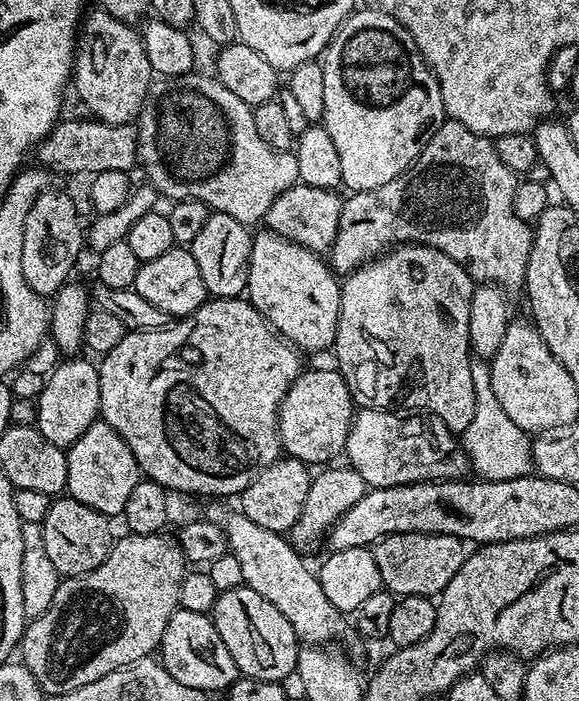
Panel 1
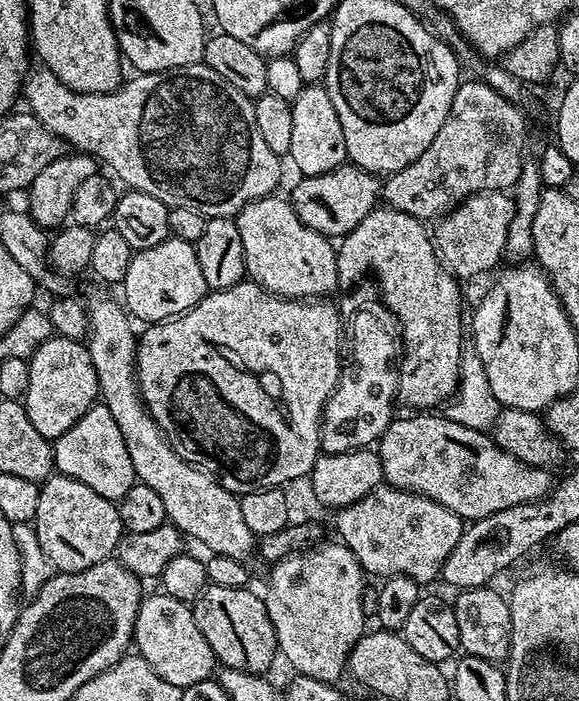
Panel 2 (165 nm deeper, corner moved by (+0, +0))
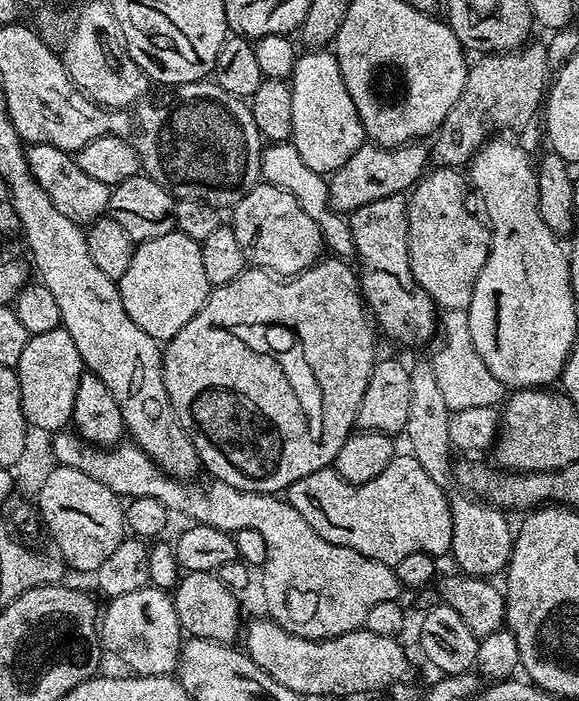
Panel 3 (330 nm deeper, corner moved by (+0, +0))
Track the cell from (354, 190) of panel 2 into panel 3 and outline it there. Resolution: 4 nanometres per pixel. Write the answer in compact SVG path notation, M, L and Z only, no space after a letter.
M365 142L337 172L331 173L328 189L332 209L341 214L351 214L362 206L370 206L370 202L378 202L378 198L407 193L425 175L429 164L430 148L427 143L409 142L396 148L382 148Z

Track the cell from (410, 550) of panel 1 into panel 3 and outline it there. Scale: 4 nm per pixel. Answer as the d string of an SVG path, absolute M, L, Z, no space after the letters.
M411 454L393 456L390 466L386 466L378 478L365 484L346 482L332 466L314 474L306 474L306 478L298 478L298 482L289 486L286 499L290 506L294 506L294 510L298 510L298 514L302 514L302 518L306 518L306 522L310 522L310 526L314 526L318 534L322 534L322 538L326 538L326 542L358 550L358 554L383 564L395 566L402 562L402 558L419 552L440 558L443 552L448 554L452 551L454 522L451 520L449 493L426 474Z

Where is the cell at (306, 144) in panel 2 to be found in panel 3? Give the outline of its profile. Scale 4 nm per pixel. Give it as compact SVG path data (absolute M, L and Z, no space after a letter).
M308 50L297 55L290 77L294 98L294 126L291 143L310 166L310 170L331 174L337 172L366 142L358 106L342 80L342 70L335 55L328 50Z

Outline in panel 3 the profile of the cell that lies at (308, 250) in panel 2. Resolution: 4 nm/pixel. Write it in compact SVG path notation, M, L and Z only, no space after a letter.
M259 183L250 189L241 200L231 209L230 226L234 230L234 238L238 238L238 246L242 246L242 254L249 265L265 269L277 277L291 278L298 276L311 268L317 260L321 259L325 251L324 239L314 226L314 221L298 206L298 198L286 190L282 190L273 184Z

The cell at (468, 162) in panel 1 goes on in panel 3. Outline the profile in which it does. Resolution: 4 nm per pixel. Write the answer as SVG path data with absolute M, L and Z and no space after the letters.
M529 42L519 52L493 52L479 57L466 74L466 86L458 94L458 102L450 106L450 114L440 123L430 144L430 160L441 168L463 169L471 165L473 157L484 144L497 134L508 134L511 128L524 128L532 119L537 119L550 83L550 69L547 62L547 50L543 43Z

